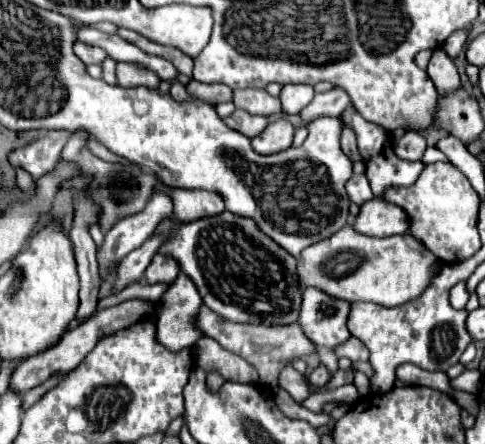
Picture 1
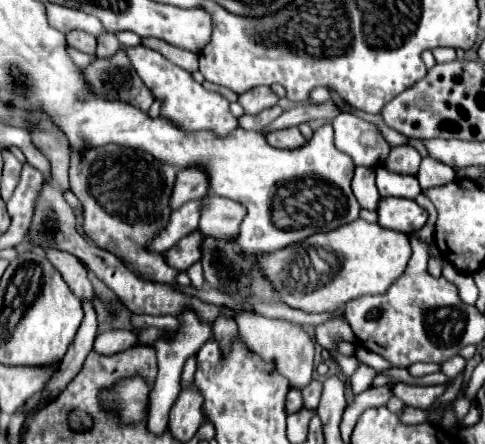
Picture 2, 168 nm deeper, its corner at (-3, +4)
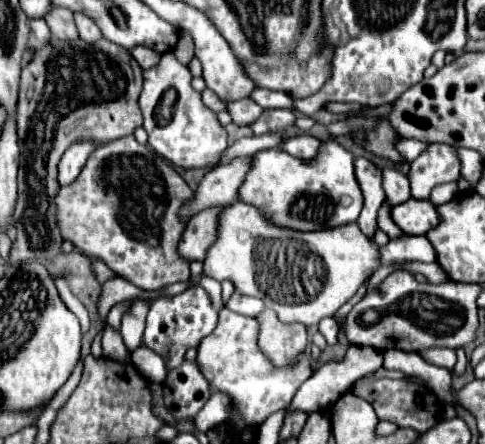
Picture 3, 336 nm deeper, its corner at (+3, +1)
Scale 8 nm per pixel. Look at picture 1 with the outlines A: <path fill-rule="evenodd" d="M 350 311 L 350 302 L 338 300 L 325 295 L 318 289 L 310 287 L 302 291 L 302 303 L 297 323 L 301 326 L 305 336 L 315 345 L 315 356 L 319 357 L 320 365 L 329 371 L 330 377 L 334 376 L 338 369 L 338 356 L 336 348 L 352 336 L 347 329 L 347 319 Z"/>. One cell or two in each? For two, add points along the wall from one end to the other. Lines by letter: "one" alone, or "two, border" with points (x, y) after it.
A: one

